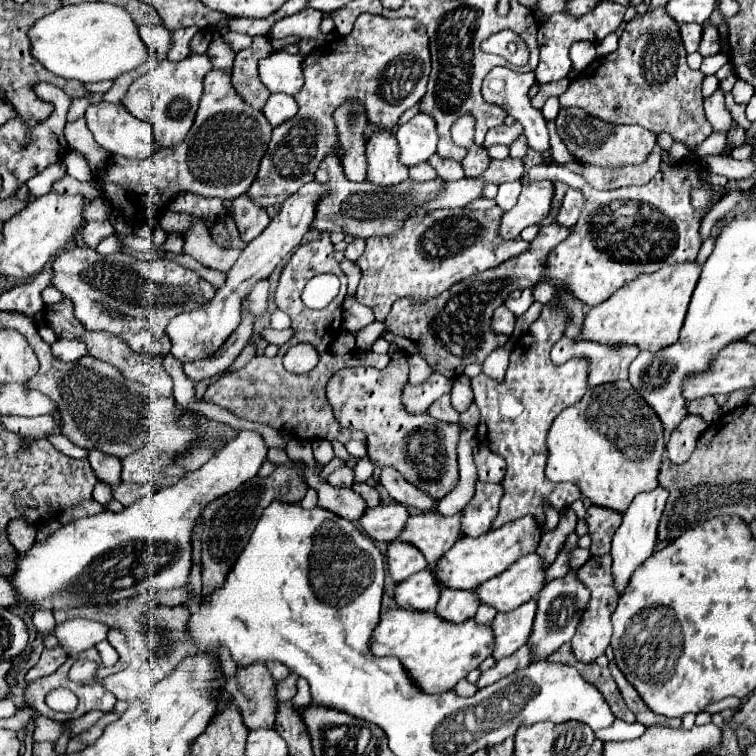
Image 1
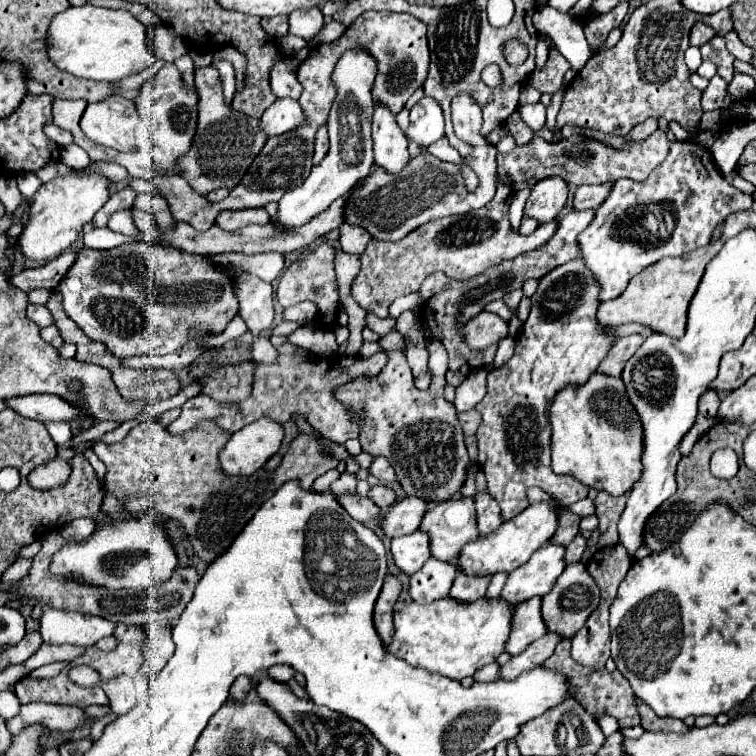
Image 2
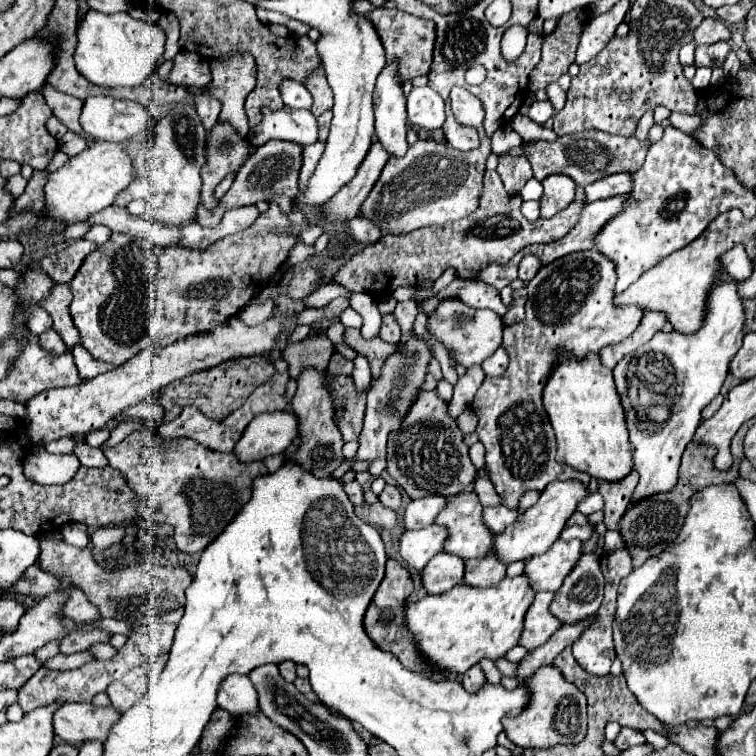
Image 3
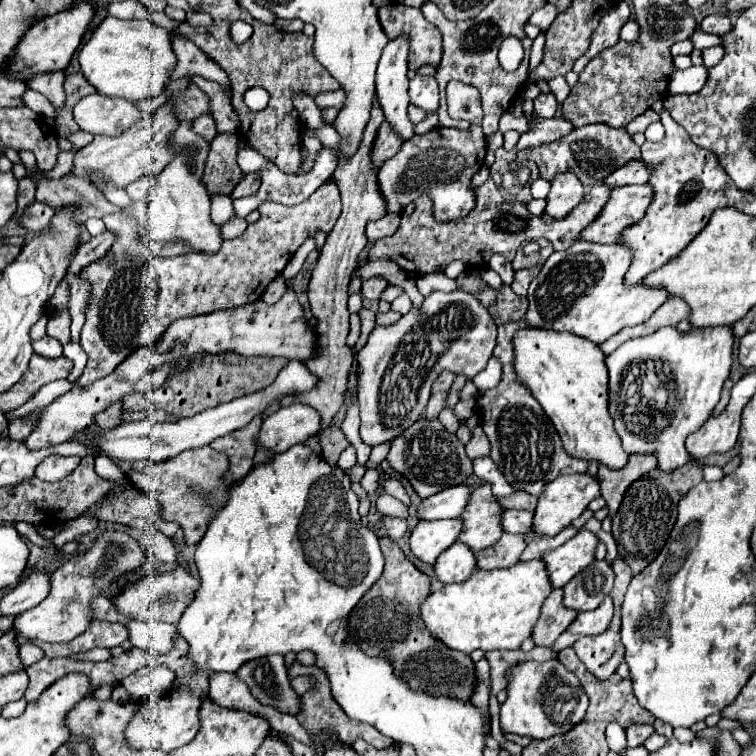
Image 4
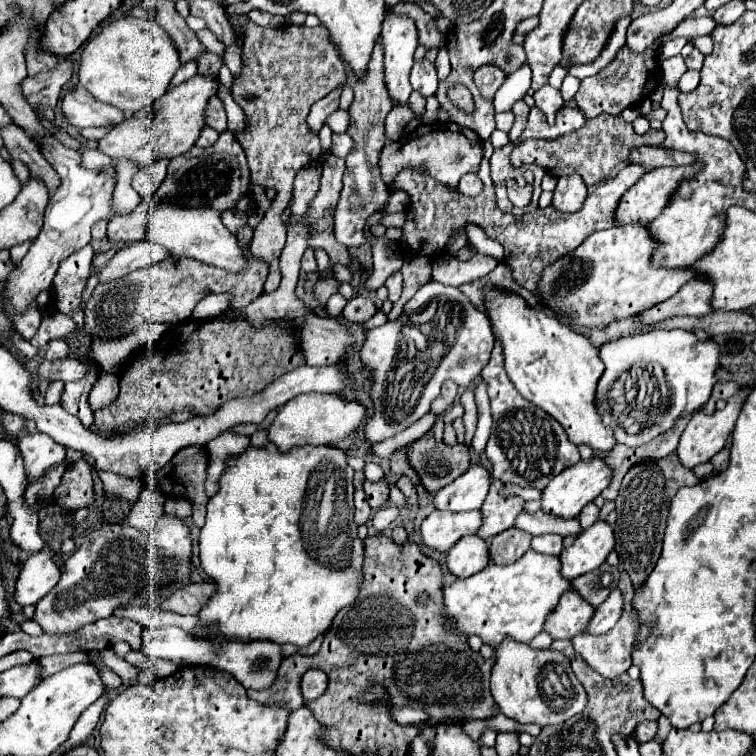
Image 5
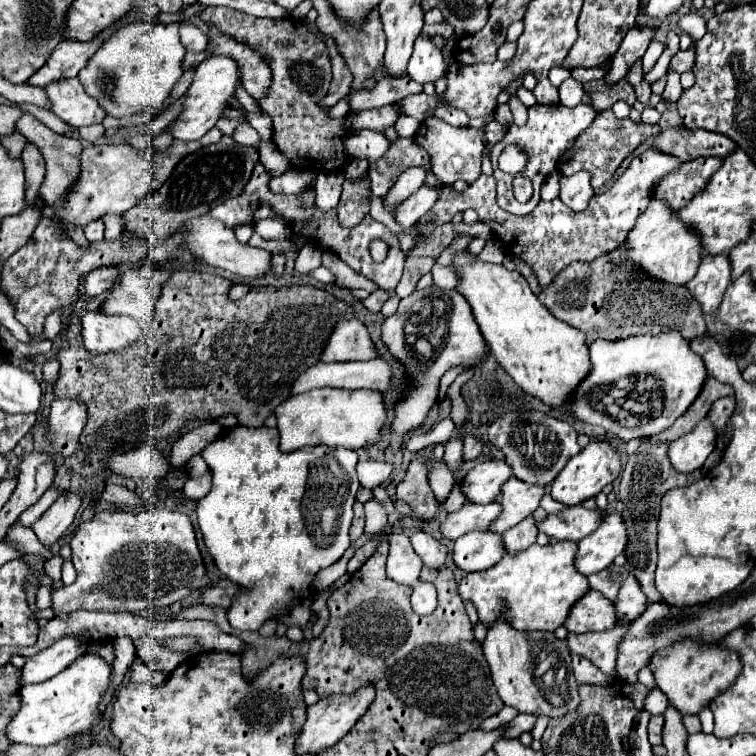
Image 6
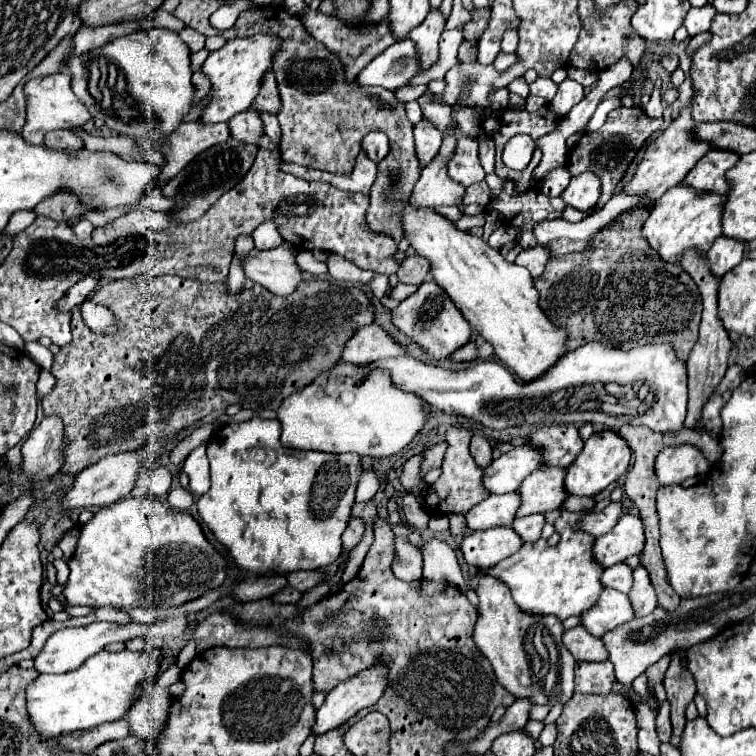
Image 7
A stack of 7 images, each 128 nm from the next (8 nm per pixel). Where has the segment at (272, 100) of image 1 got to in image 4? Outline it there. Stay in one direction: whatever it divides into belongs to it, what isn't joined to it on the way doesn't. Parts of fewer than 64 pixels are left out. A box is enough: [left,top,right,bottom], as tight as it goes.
[244,87,340,148]

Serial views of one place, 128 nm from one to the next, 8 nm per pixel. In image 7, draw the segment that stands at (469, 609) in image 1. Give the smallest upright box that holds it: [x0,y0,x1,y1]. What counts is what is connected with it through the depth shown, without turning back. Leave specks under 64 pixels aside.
[512,514,546,542]

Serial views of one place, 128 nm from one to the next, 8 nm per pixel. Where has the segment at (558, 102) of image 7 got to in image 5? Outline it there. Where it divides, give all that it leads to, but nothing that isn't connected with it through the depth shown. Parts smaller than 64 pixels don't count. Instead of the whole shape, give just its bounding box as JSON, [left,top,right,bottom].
[560,74,580,100]

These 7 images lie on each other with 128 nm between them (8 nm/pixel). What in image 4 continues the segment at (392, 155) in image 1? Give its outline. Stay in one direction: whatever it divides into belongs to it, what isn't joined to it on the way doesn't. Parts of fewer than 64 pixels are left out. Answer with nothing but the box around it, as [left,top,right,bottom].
[376,36,414,140]

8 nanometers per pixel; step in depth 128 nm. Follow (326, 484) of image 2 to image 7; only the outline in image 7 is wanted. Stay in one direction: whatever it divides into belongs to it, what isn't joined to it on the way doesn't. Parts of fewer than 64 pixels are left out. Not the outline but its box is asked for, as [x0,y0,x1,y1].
[392,280,472,360]

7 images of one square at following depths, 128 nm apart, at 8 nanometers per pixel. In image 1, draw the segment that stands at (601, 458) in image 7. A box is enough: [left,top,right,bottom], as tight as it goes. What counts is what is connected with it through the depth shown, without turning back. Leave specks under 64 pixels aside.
[434,516,542,590]

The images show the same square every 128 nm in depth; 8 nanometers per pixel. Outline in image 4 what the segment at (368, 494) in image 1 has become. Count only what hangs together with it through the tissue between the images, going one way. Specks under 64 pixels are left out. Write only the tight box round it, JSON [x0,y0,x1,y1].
[384,478,410,506]

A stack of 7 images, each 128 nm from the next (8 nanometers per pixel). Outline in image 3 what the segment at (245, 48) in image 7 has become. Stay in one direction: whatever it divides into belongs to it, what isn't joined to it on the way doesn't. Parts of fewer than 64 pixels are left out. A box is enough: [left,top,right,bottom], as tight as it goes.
[44,140,140,222]

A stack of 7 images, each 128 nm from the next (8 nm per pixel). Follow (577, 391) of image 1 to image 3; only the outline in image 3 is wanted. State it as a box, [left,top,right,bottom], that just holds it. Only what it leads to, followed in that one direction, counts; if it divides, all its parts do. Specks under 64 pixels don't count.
[472,248,644,508]

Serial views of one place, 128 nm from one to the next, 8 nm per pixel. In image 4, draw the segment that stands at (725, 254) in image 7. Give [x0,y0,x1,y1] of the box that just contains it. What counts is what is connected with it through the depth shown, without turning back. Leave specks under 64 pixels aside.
[602,296,688,354]

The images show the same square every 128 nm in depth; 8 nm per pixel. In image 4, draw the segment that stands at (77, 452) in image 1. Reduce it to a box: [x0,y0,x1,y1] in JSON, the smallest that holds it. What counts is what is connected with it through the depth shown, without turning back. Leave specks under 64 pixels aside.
[36,454,80,482]

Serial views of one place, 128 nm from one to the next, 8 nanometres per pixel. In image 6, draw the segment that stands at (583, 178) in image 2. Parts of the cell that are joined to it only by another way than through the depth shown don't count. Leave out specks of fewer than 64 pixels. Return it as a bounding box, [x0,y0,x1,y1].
[558,110,660,180]

